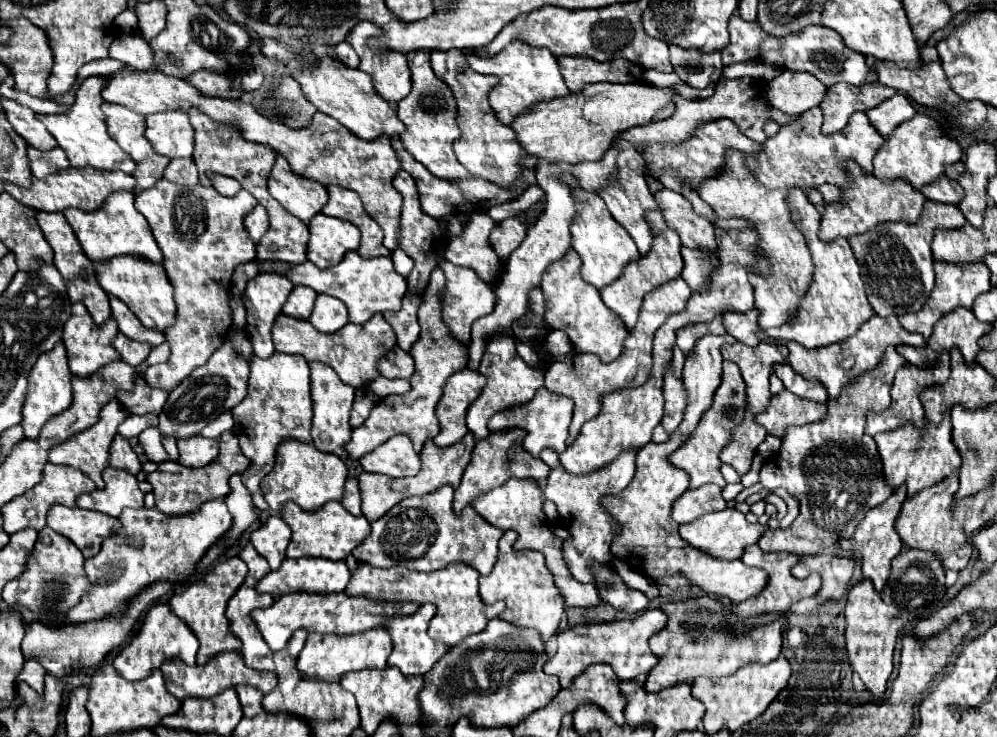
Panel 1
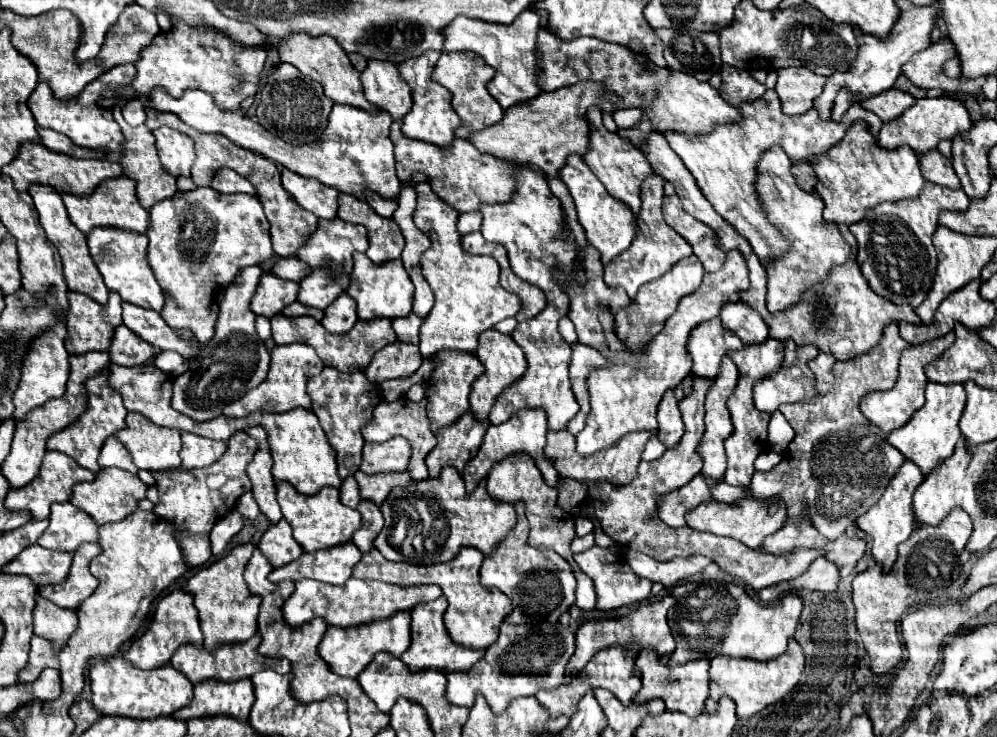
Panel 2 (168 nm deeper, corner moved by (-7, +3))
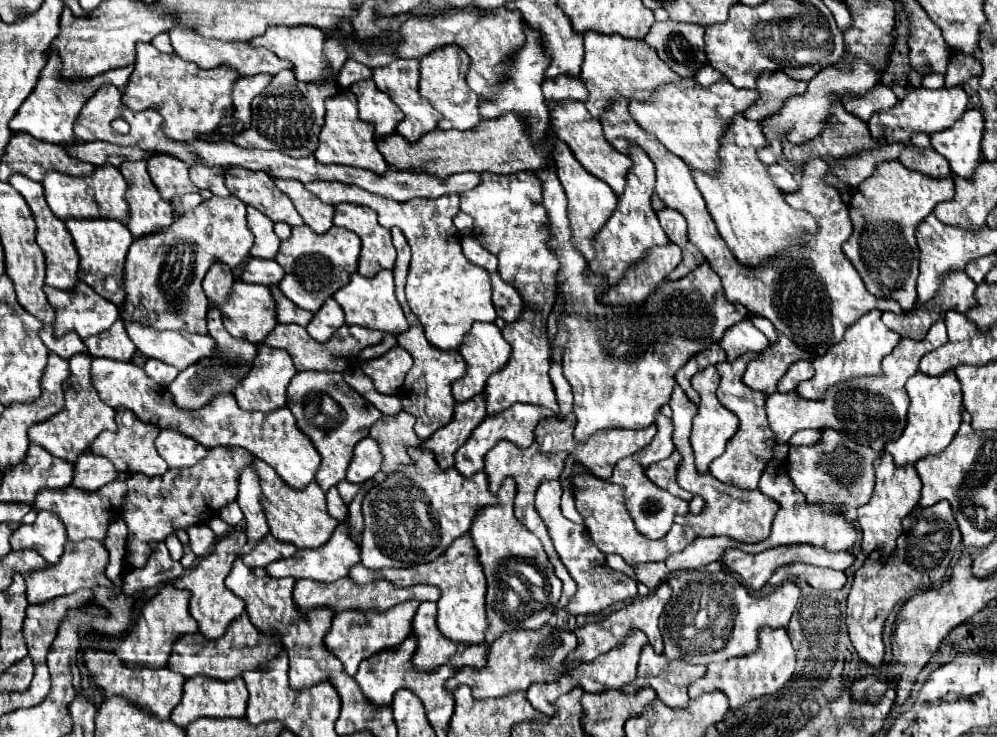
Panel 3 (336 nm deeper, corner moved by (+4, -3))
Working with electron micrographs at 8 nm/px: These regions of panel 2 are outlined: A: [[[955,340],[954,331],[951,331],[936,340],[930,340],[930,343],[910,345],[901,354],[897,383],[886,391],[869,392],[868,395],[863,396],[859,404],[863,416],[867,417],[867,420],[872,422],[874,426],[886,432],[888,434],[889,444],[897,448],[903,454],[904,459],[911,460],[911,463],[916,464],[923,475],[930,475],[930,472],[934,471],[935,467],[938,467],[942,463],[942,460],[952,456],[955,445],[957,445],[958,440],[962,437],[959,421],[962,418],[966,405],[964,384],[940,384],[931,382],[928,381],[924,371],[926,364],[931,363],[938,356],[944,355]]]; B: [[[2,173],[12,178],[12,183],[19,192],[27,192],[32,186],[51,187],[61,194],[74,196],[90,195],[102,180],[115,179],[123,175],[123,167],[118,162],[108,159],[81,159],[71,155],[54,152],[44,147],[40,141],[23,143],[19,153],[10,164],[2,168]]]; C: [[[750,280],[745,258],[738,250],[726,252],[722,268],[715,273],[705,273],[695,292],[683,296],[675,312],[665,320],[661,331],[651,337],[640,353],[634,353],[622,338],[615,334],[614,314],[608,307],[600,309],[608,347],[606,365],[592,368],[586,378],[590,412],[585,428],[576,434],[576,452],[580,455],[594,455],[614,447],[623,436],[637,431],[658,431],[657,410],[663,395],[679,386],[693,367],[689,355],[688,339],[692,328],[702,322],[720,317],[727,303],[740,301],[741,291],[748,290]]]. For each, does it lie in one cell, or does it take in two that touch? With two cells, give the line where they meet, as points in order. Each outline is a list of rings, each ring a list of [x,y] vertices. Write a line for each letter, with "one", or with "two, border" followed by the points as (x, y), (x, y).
A: two, border (928, 381), (924, 387), (925, 399), (922, 405), (906, 423), (888, 434)
B: one
C: one

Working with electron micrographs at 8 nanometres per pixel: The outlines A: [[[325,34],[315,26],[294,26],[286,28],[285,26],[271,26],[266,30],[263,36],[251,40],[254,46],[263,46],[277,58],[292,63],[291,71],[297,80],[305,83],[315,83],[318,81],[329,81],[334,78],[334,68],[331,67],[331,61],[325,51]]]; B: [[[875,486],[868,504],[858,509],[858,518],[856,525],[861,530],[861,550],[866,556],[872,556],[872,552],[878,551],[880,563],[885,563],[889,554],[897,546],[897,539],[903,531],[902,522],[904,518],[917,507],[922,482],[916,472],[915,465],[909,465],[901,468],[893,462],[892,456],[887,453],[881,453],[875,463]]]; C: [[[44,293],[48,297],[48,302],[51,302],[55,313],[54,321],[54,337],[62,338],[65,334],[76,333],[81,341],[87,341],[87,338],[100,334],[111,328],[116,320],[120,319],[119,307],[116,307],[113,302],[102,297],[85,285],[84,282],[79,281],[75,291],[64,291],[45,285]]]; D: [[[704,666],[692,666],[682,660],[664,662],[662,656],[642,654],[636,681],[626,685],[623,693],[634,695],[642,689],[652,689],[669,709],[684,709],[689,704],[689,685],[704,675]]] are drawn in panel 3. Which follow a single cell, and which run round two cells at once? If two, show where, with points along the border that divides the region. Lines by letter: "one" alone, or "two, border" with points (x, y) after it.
A: one
B: one
C: one
D: one

